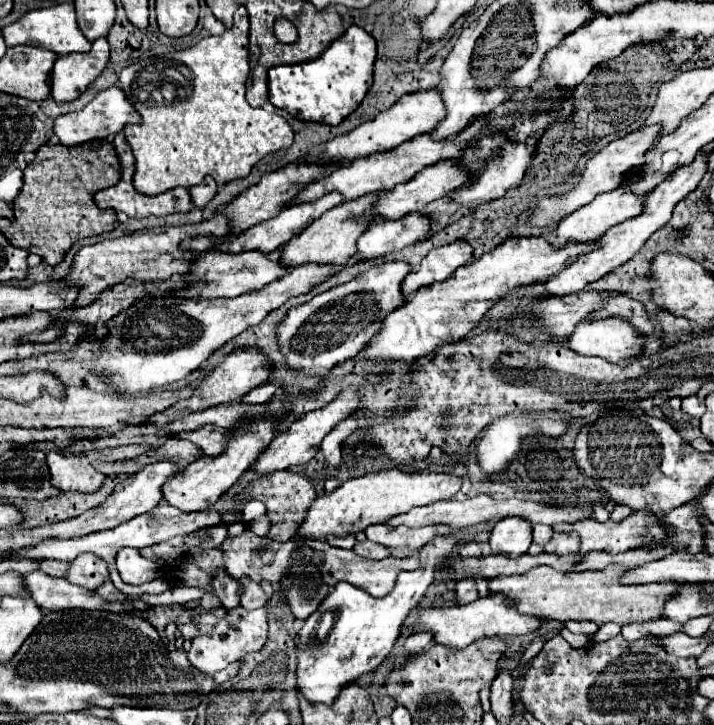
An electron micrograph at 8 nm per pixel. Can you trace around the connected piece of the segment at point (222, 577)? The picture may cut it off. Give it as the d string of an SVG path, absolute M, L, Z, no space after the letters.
M215 573L213 589L225 609L235 609L239 605L239 583L233 583L227 573Z

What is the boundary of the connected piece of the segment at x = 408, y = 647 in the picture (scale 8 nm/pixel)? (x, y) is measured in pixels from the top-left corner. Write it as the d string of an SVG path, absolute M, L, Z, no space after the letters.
M419 633L419 635L409 635L403 643L403 651L405 651L405 657L407 655L413 655L417 651L421 651L423 647L427 647L427 641L431 641L433 635L431 633Z

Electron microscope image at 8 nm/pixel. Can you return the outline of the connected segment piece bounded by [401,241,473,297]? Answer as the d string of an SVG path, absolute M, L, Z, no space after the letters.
M457 241L457 243L449 243L443 247L431 249L423 257L421 265L415 271L411 271L405 277L405 281L401 283L403 295L409 297L423 285L431 285L435 281L449 279L457 267L467 265L471 261L471 253L473 253L473 249L465 241Z

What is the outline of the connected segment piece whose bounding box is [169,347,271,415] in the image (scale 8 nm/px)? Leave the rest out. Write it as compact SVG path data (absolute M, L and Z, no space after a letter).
M237 349L229 355L223 357L223 361L213 369L209 371L201 381L199 385L193 389L193 395L177 405L171 405L169 407L169 415L175 415L175 413L183 413L189 415L193 411L205 411L209 407L215 407L219 403L227 403L227 401L239 401L245 393L249 393L251 389L259 387L261 383L265 383L269 379L269 361L257 351L257 349Z

